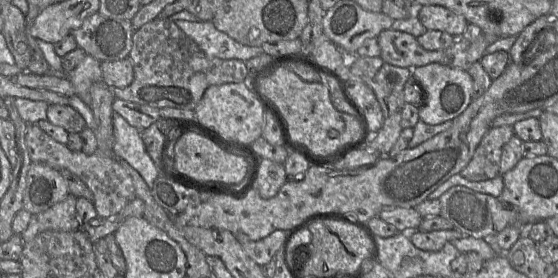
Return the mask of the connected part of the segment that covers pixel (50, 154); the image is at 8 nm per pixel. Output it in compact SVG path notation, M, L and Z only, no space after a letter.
M28 124L25 143L32 162L43 163L58 171L70 171L81 179L92 192L92 203L101 218L118 214L136 197L130 175L113 154L102 152L99 149L91 155L87 155L83 151L71 151L65 144L48 136L37 124Z

